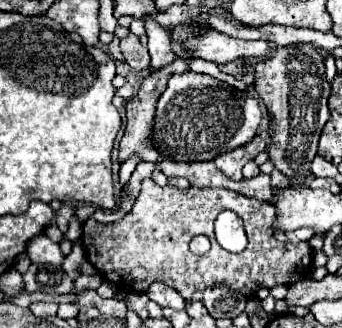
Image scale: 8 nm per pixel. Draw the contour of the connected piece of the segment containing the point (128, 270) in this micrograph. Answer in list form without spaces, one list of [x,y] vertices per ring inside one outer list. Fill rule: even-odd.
[[[146,178],[142,182],[142,190],[132,206],[132,210],[118,222],[112,224],[102,224],[94,218],[88,218],[82,226],[82,246],[86,250],[86,258],[88,262],[114,286],[128,290],[128,292],[146,292],[148,286],[152,282],[164,282],[168,286],[172,286],[176,292],[182,294],[182,298],[190,300],[192,294],[196,290],[204,290],[208,286],[228,286],[234,292],[242,292],[242,294],[254,294],[256,288],[274,288],[278,284],[290,286],[298,280],[302,280],[304,276],[308,276],[310,268],[312,268],[312,250],[308,246],[308,242],[302,244],[282,244],[274,238],[272,232],[272,220],[274,220],[274,206],[270,202],[260,202],[248,196],[242,196],[238,192],[232,190],[224,190],[224,188],[190,188],[190,190],[178,190],[172,186],[158,186],[152,178]],[[220,210],[232,210],[236,212],[242,220],[244,220],[244,228],[248,234],[248,246],[244,252],[240,254],[232,254],[226,252],[222,246],[218,246],[216,238],[214,238],[214,220],[218,216]],[[204,234],[210,238],[212,248],[208,254],[204,256],[194,256],[188,250],[188,244],[194,236]]]

